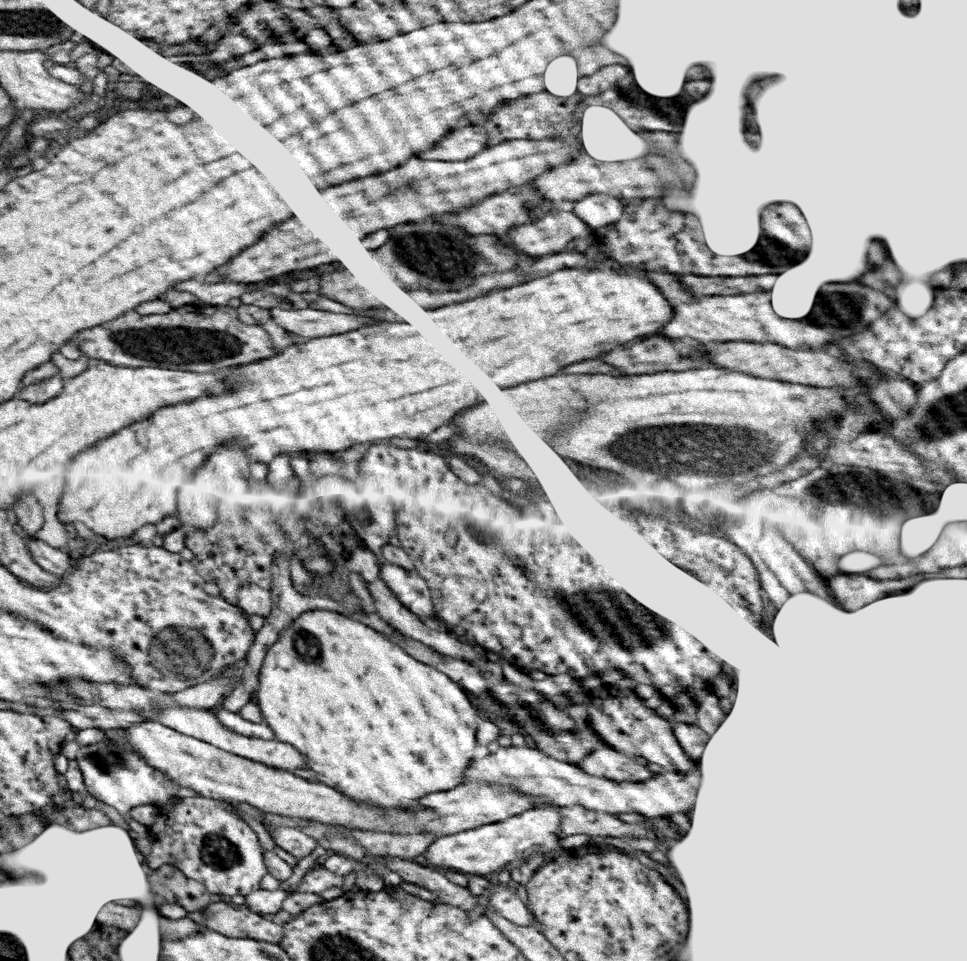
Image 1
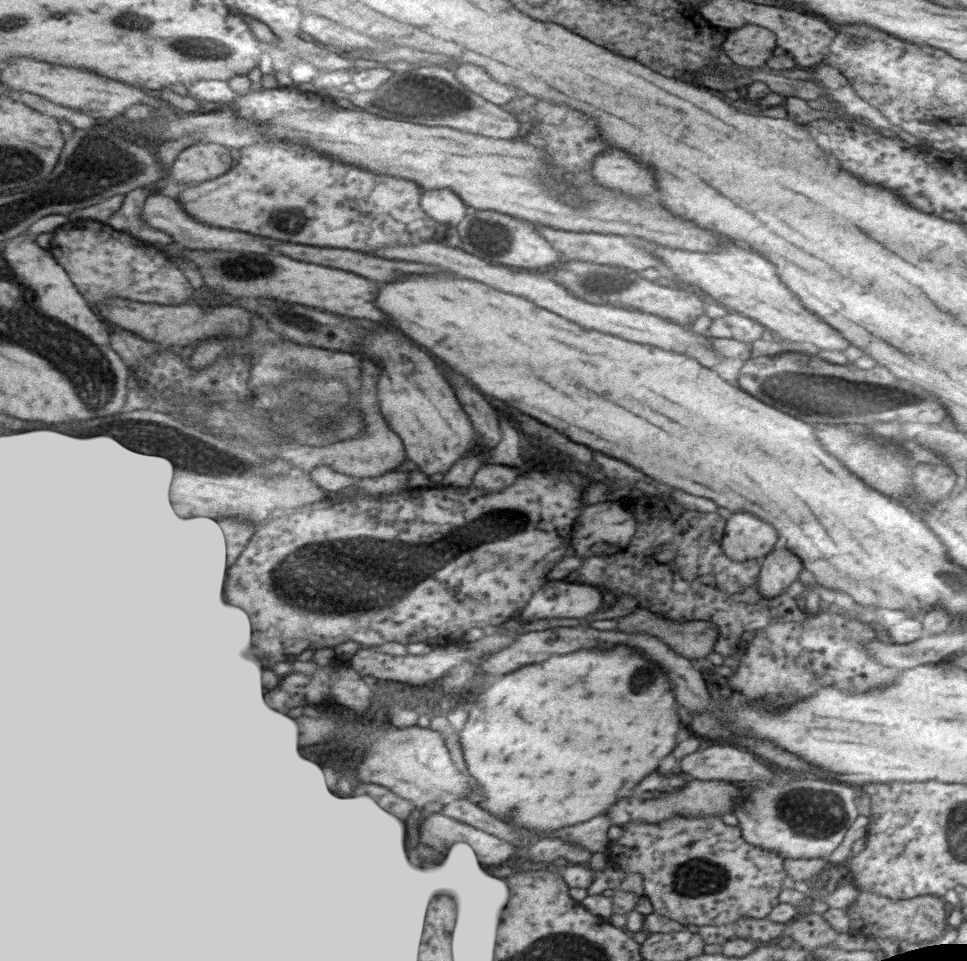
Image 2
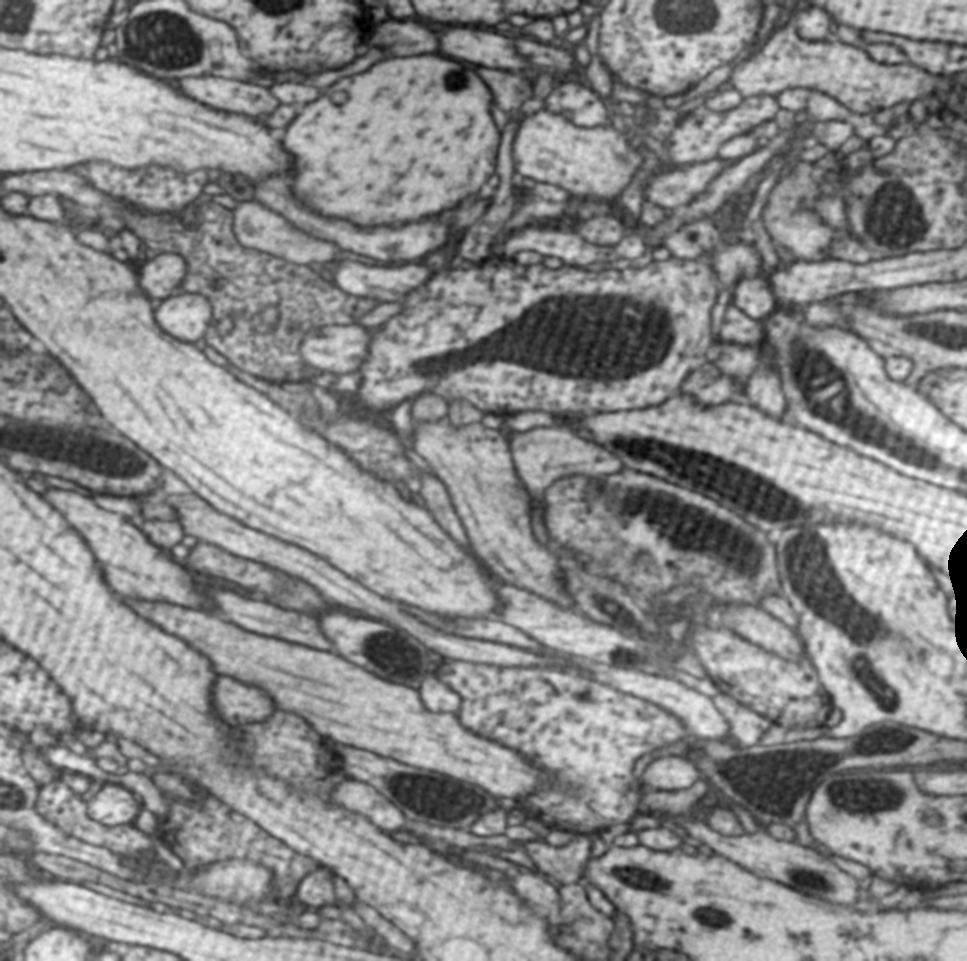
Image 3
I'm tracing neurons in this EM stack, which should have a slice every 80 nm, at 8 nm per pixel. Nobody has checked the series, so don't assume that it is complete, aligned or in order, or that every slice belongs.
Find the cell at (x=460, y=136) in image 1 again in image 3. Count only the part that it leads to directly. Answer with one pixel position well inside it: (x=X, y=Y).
(x=237, y=704)

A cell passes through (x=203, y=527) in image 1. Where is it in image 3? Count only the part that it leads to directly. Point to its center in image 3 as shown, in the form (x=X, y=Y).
(x=161, y=276)

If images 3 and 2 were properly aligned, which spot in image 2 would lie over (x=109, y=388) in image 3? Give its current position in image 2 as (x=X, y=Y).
(x=812, y=461)

